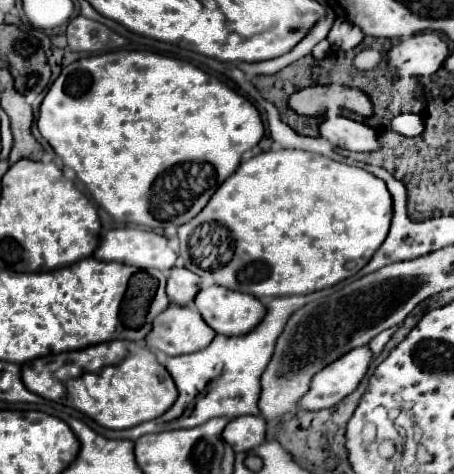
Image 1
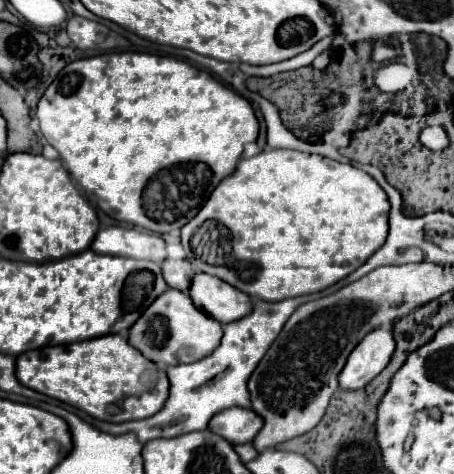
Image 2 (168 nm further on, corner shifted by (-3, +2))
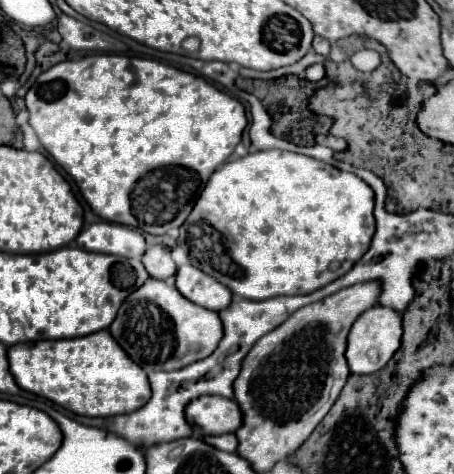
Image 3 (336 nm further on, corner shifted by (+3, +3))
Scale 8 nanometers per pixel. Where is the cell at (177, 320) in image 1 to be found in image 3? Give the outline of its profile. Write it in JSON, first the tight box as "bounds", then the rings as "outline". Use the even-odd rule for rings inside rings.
{"bounds":[110,278,222,372],"outline":[[[150,278],[146,286],[134,290],[120,306],[118,316],[110,326],[110,334],[146,372],[170,372],[210,356],[222,338],[222,322],[218,312],[196,306],[174,286]]]}

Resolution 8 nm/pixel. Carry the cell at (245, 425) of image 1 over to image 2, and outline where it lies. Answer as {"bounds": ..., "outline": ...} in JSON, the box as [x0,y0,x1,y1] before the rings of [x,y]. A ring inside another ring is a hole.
{"bounds":[208,407,262,445],"outline":[[[230,407],[228,411],[220,411],[222,415],[214,415],[208,423],[208,429],[212,433],[218,433],[220,437],[228,439],[232,445],[248,443],[256,437],[256,433],[262,429],[262,419],[252,409],[242,407]]]}

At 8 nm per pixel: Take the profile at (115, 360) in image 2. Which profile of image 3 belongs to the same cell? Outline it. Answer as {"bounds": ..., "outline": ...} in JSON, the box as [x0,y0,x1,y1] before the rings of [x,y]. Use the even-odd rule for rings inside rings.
{"bounds":[8,330,150,416],"outline":[[[108,330],[70,340],[40,340],[8,348],[10,372],[22,390],[44,396],[80,416],[118,416],[142,408],[150,396],[146,372],[114,342]]]}

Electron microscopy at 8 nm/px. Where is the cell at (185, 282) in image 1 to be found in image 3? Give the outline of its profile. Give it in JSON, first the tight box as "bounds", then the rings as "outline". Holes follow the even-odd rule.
{"bounds":[142,246,178,280],"outline":[[[154,246],[154,248],[146,250],[142,262],[144,262],[148,274],[156,280],[174,278],[176,270],[178,270],[178,264],[172,260],[170,248],[166,248],[166,246]]]}

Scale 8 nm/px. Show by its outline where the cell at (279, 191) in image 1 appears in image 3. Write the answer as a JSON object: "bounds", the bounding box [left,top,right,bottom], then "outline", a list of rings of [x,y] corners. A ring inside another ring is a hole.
{"bounds":[178,143,374,300],"outline":[[[251,143],[244,158],[226,162],[210,176],[192,214],[180,226],[178,244],[194,268],[210,274],[234,294],[268,300],[282,294],[308,294],[344,276],[368,250],[374,232],[374,192],[362,178],[304,154],[258,150]]]}

